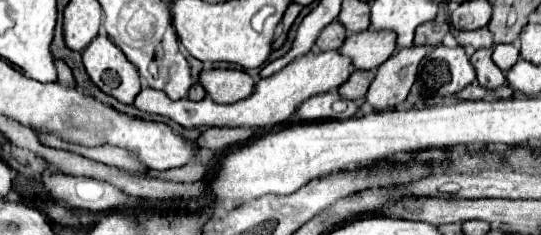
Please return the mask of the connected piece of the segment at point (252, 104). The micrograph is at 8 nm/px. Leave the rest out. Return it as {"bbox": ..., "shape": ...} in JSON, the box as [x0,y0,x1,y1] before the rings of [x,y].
{"bbox":[135,52,353,128],"shape":[[[319,52],[319,54],[305,54],[297,60],[293,60],[289,66],[279,70],[277,74],[269,78],[261,78],[249,98],[243,98],[235,104],[217,104],[209,96],[205,96],[199,102],[193,102],[189,98],[171,100],[161,90],[145,86],[135,96],[135,106],[149,114],[159,114],[175,120],[177,124],[185,128],[195,126],[245,126],[245,128],[273,128],[275,124],[287,122],[289,116],[295,112],[295,108],[305,102],[307,98],[315,94],[323,94],[329,90],[337,90],[353,72],[351,60],[341,56],[339,52]]]}

